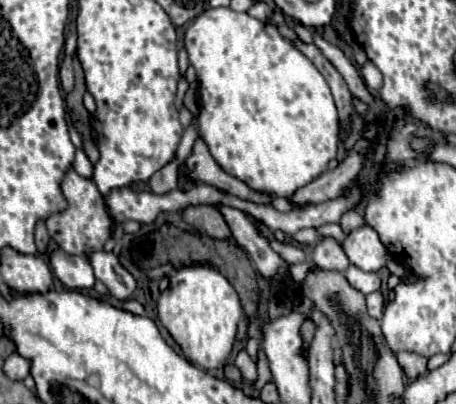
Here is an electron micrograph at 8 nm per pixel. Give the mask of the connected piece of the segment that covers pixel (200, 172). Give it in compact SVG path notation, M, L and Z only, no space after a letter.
M202 137L196 139L194 143L194 151L192 155L186 159L186 173L190 179L200 179L212 187L218 187L222 191L228 191L234 197L240 197L244 201L250 203L258 203L258 205L270 205L274 201L272 195L264 193L264 191L254 191L250 189L246 183L242 183L240 179L228 175L226 171L220 169L220 165L212 159L212 155L208 153L208 145Z

